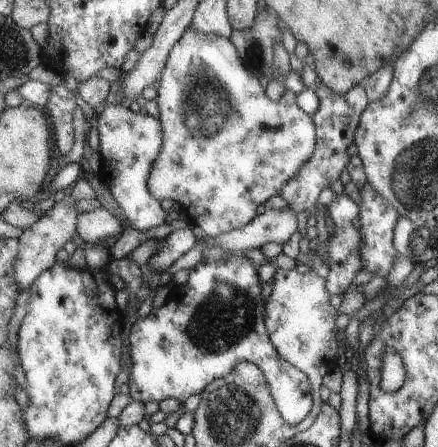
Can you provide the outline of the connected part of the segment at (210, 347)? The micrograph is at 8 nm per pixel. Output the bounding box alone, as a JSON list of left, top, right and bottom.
[127,252,313,425]

